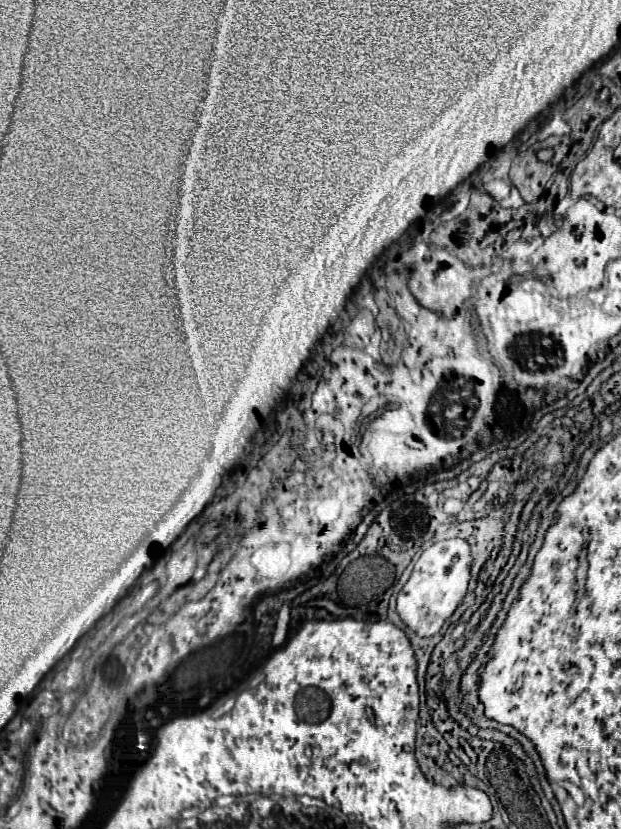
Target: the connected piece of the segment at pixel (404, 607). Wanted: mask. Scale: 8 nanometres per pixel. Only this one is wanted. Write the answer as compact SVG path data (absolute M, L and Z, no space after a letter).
M461 538L435 542L417 560L411 578L397 596L397 612L401 620L419 636L435 636L451 618L467 594L471 580L471 548Z

